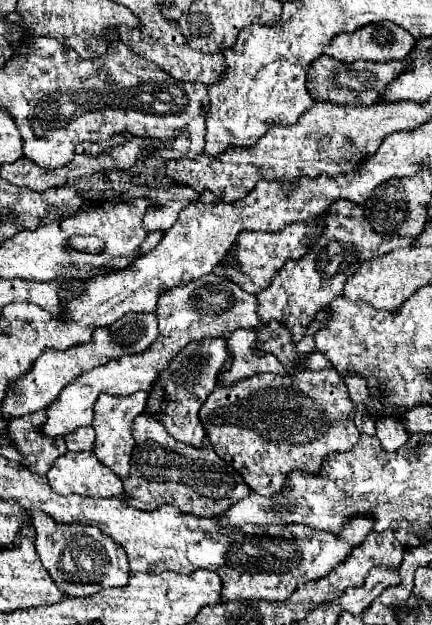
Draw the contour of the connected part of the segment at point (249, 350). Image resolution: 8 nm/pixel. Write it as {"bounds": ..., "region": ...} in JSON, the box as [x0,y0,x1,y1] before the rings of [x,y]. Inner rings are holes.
{"bounds":[217,329,289,387],"region":[[[237,329],[233,331],[233,335],[229,335],[227,343],[229,351],[233,353],[233,363],[229,371],[223,371],[217,377],[217,383],[223,387],[231,387],[237,381],[253,377],[257,373],[279,373],[279,375],[289,373],[275,355],[269,355],[267,351],[261,351],[257,347],[255,329]]]}

